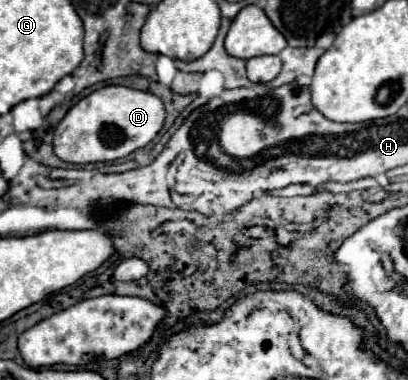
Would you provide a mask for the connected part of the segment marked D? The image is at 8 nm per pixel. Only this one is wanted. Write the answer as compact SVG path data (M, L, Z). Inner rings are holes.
M106 85L80 99L54 131L54 153L74 165L116 161L146 147L162 129L166 109L160 97L124 85Z

